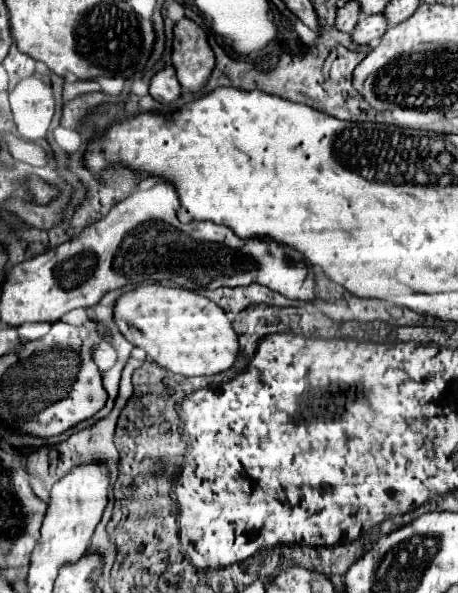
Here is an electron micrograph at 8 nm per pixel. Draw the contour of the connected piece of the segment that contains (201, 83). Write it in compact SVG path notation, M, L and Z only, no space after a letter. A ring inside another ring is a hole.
M181 20L175 26L173 66L179 84L191 92L203 90L213 74L215 54L207 42L207 34L191 20Z

